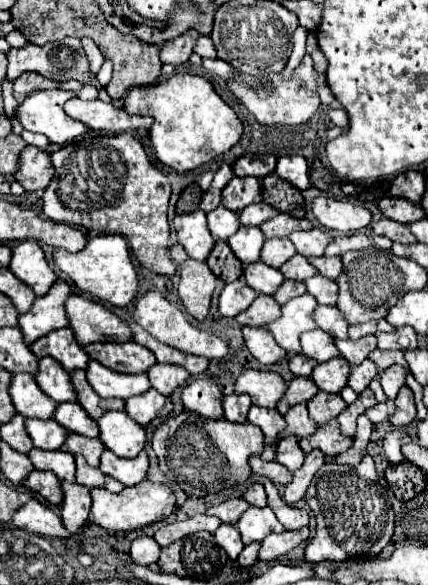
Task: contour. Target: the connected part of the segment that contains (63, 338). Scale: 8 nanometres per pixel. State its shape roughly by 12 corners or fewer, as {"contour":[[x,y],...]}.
{"contour":[[69,327],[35,341],[39,359],[57,359],[67,371],[85,369],[89,355]]}

